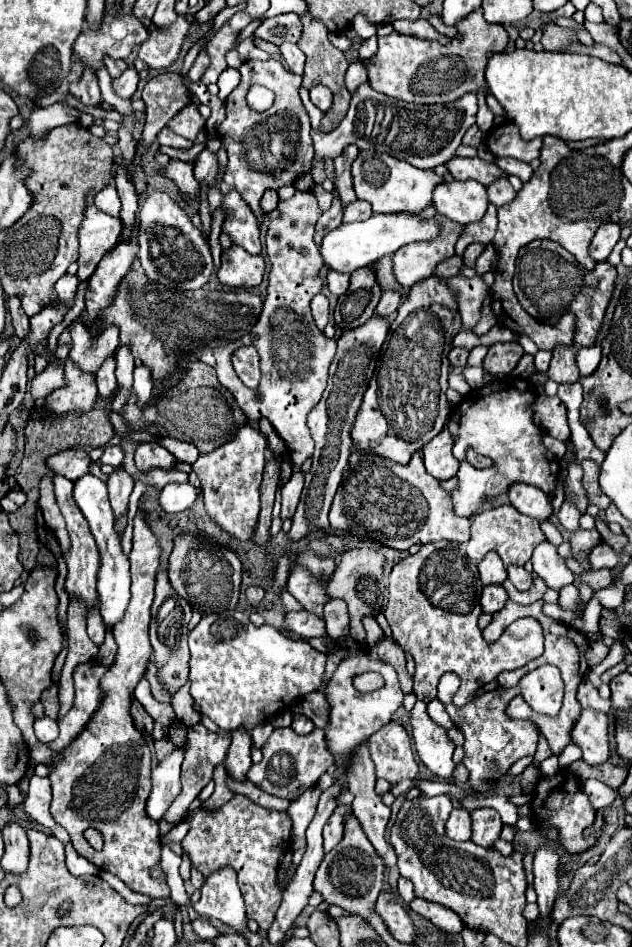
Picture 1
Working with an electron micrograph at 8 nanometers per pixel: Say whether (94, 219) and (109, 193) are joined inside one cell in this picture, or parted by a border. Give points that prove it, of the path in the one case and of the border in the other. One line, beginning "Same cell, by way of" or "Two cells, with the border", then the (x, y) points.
Two cells, with the border (93, 197), (95, 207), (98, 207), (103, 213), (111, 215), (111, 217), (120, 218)

